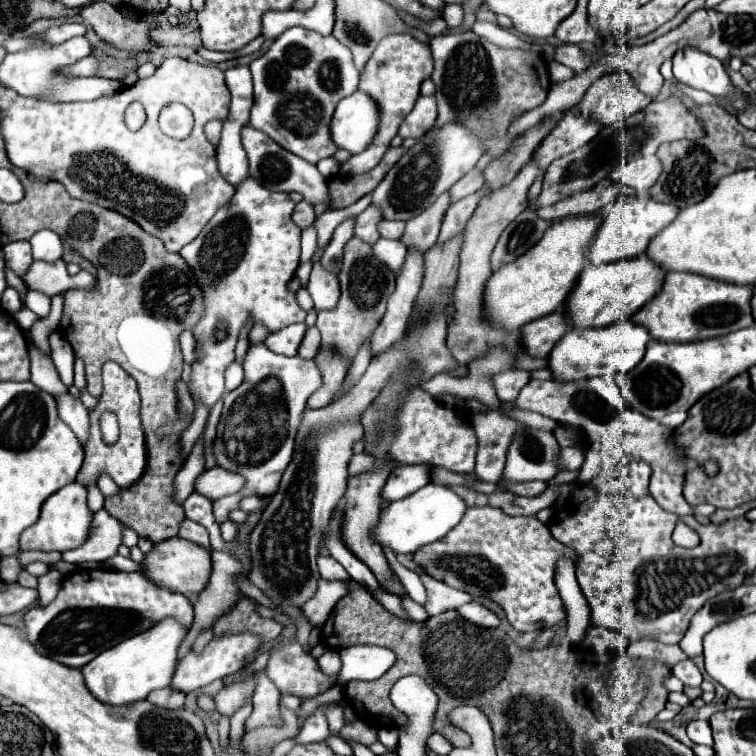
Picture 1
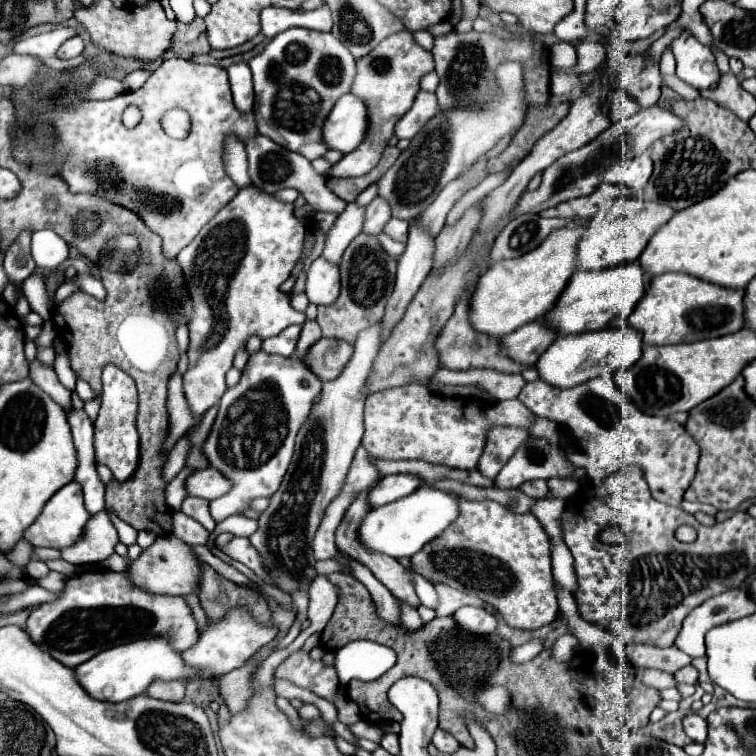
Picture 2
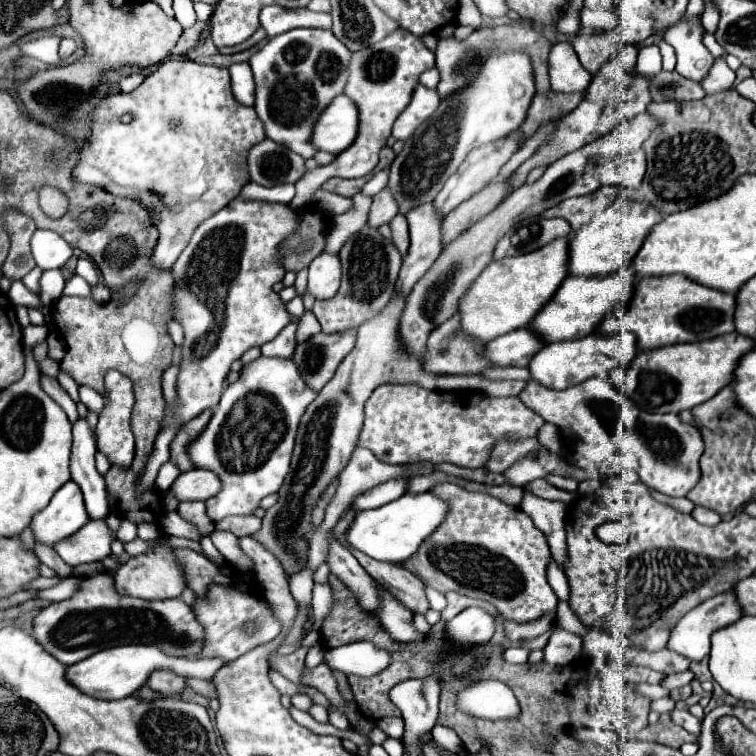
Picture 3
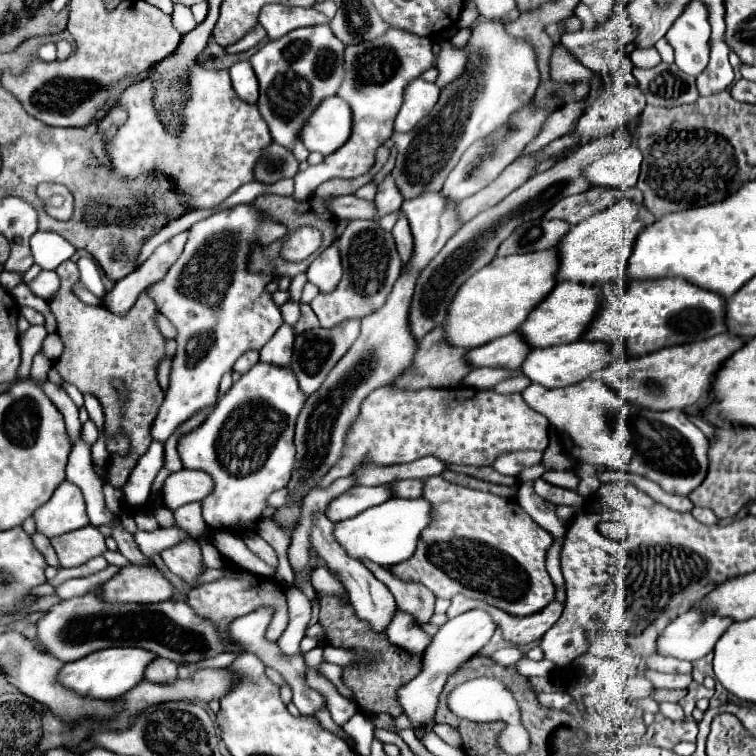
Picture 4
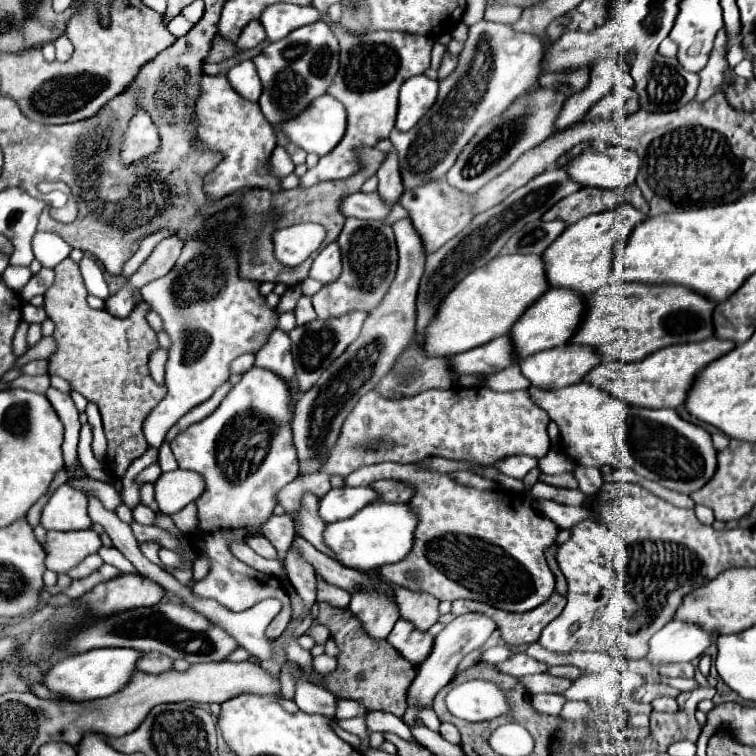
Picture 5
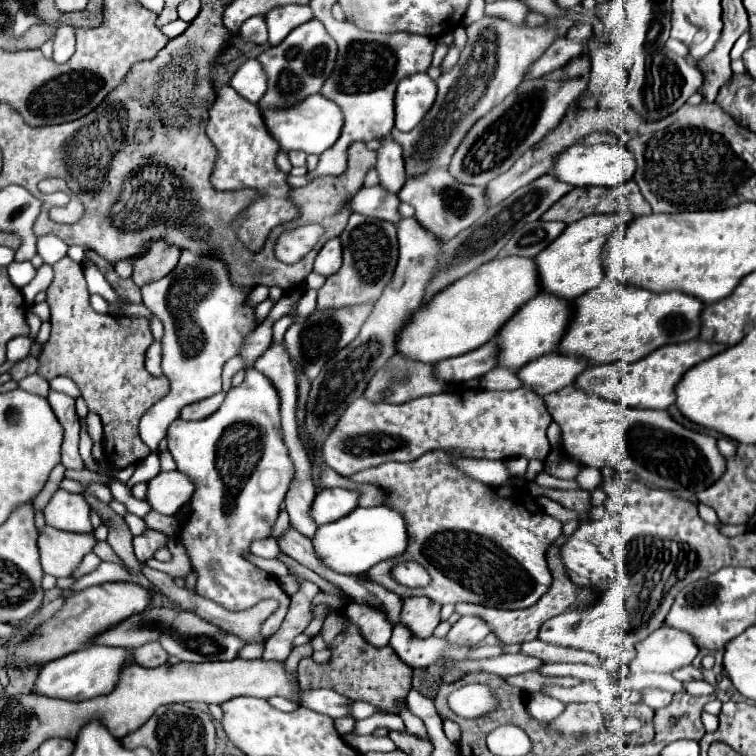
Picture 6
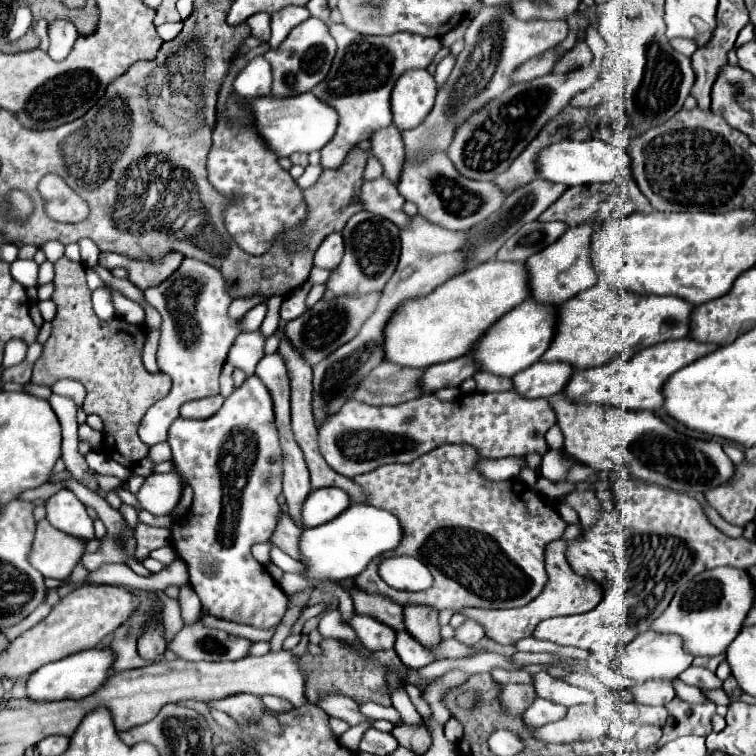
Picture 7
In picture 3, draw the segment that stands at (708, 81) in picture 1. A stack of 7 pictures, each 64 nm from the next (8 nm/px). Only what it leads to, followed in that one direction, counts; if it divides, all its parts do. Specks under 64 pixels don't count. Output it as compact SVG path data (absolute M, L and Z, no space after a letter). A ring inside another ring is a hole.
M698 20L682 22L664 34L664 40L676 50L676 72L694 82L702 82L714 64L712 54L702 44L702 34L704 26Z

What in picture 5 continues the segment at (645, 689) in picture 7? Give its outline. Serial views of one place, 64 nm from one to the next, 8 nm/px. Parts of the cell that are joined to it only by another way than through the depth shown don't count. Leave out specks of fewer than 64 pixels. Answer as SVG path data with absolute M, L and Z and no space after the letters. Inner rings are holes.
M656 698L656 700L652 702L652 706L654 706L654 710L658 710L658 712L676 712L676 710L678 710L676 700L672 700L672 698Z

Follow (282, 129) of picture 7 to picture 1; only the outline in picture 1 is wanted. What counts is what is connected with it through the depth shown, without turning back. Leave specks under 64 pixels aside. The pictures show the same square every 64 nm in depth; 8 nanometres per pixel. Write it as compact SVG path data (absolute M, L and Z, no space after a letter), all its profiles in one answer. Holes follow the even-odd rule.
M356 90L348 98L342 98L336 106L330 124L332 140L336 142L336 146L358 154L372 144L378 122L380 108L376 106L376 100L362 90Z

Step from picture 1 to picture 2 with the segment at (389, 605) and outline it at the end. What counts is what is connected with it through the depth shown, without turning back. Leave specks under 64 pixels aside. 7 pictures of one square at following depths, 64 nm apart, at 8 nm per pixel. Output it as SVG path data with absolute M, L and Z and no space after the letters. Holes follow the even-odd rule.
M398 600L398 602L400 603L401 621L404 627L412 631L422 628L424 623L417 610L401 600Z

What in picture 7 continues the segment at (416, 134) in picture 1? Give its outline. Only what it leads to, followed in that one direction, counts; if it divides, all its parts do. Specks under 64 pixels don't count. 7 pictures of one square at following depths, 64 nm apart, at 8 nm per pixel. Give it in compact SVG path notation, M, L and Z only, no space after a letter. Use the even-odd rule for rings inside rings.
M428 70L404 72L392 90L392 114L394 126L400 130L412 130L424 122L424 116L434 106L436 82Z

